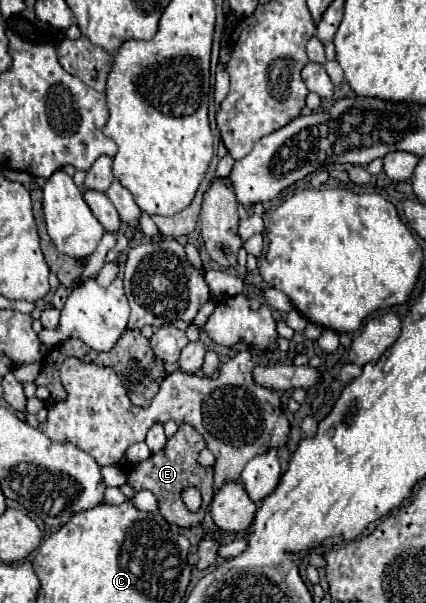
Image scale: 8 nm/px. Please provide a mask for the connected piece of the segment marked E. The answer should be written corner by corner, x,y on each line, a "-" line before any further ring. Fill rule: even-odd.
180,425
176,435
168,439
164,451
158,451
156,455
150,455
146,461
140,461
130,467
128,485
134,491
142,491
142,489
152,491
158,499
158,511
160,511
160,515
164,515
164,519
168,519
168,523
174,523
178,527
194,527
204,519
204,515
210,507
210,501
214,497
212,467
202,467
198,463
198,453
204,447
206,447
206,443
196,429
192,429
190,425
-
186,487
196,487
202,493
202,507
196,513
188,511
182,501
182,491

